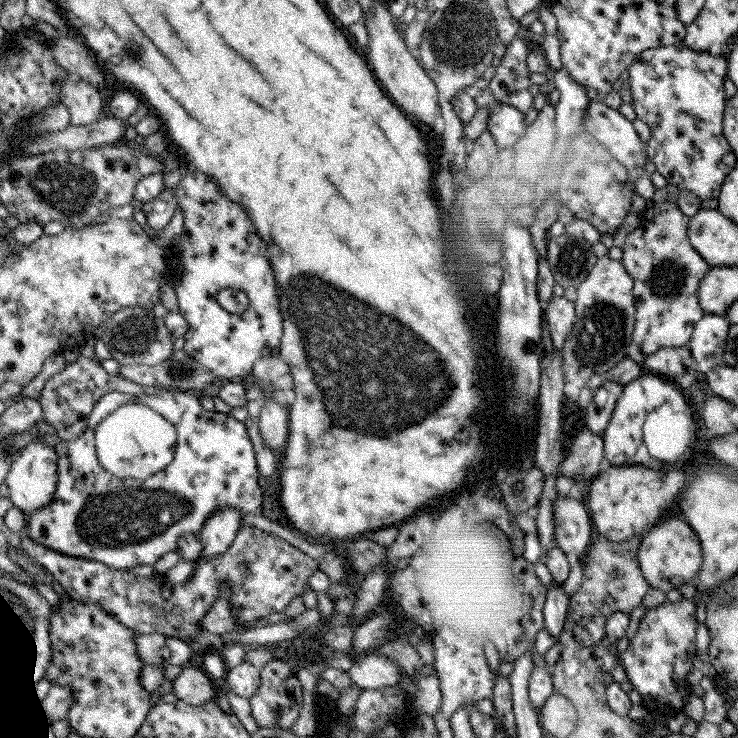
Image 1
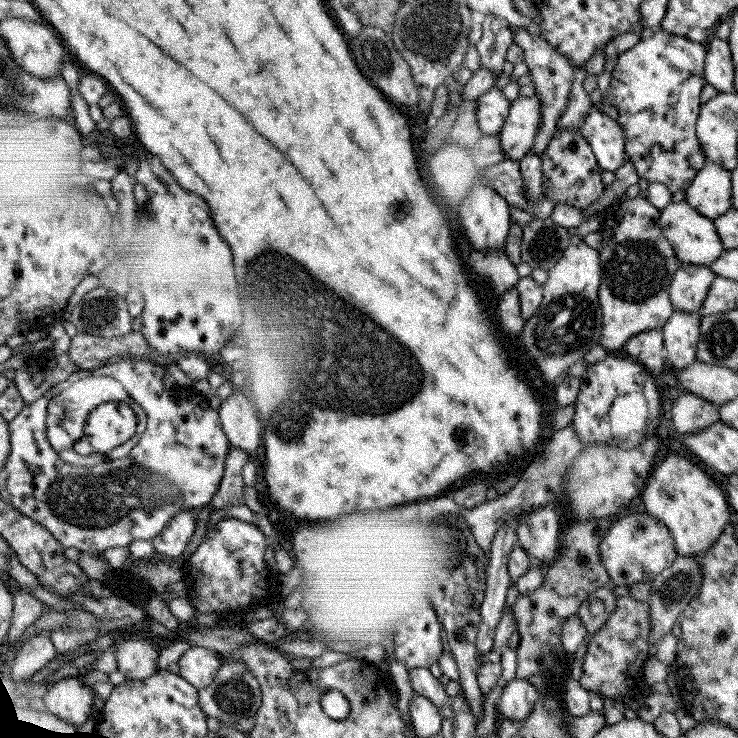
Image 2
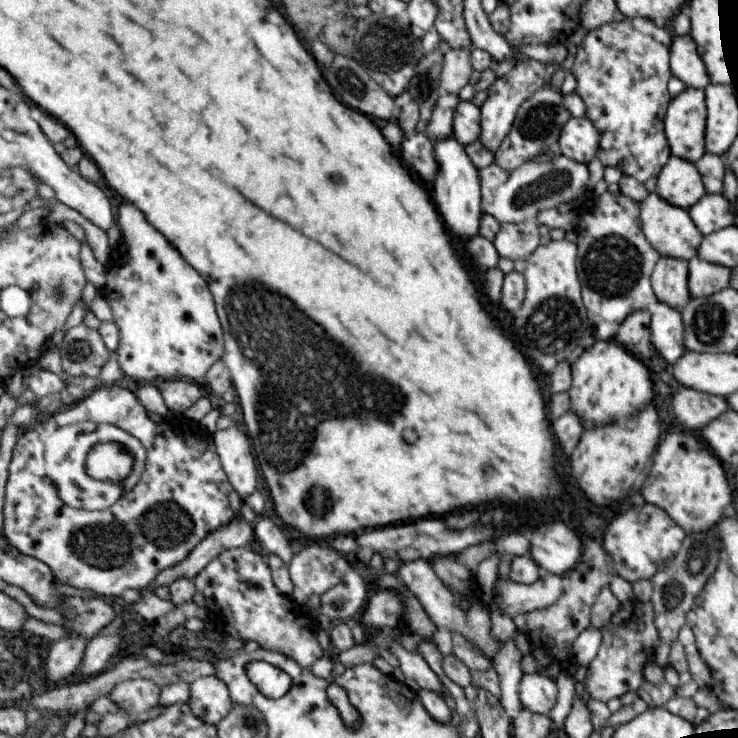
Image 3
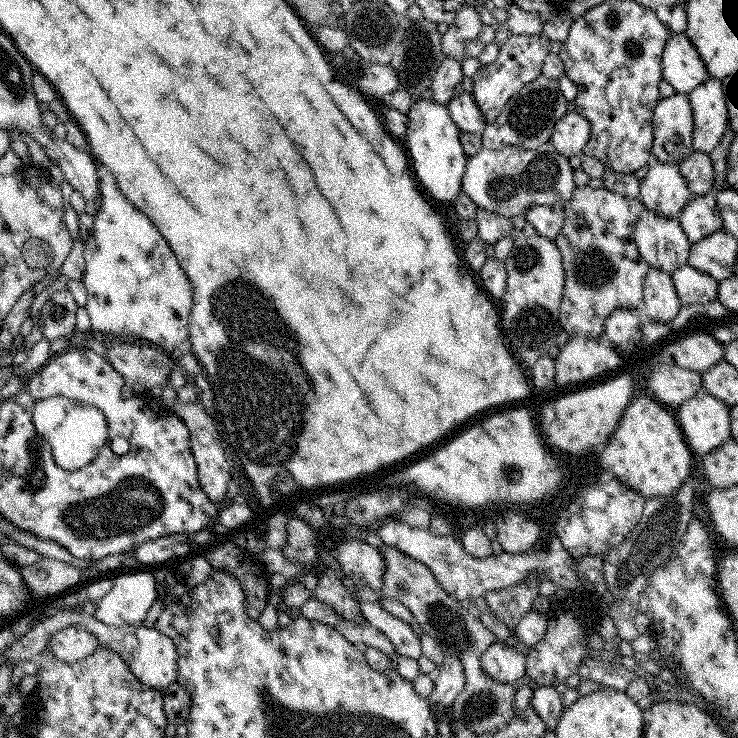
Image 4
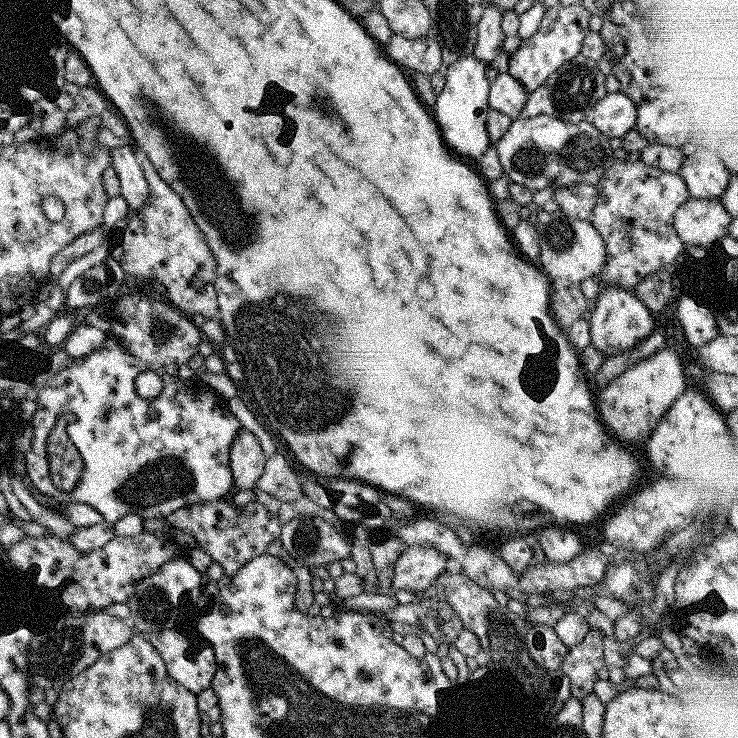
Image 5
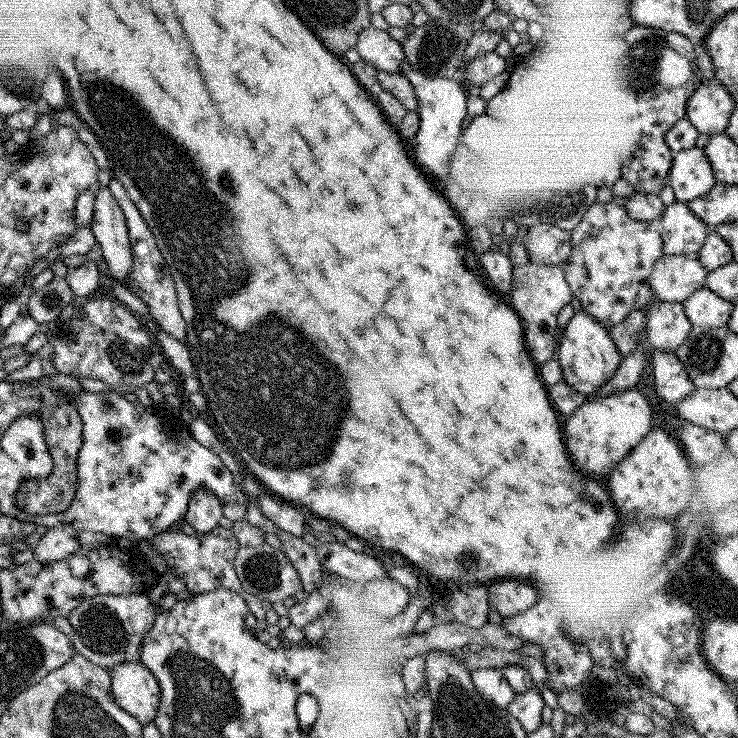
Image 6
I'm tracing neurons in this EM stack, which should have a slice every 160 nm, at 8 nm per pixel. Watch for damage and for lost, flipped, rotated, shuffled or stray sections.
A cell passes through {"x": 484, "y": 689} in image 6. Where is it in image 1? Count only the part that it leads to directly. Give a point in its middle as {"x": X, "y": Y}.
{"x": 558, "y": 719}

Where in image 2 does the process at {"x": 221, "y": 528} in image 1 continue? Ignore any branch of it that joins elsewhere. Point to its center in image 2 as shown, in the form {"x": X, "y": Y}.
{"x": 173, "y": 542}

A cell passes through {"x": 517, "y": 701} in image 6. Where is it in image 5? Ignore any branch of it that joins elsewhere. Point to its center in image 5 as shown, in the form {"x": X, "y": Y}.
{"x": 582, "y": 663}

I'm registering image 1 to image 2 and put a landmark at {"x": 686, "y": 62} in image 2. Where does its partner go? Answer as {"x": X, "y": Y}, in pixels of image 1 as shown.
{"x": 705, "y": 67}

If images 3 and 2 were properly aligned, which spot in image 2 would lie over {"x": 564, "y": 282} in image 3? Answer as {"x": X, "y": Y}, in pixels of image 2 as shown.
{"x": 578, "y": 282}

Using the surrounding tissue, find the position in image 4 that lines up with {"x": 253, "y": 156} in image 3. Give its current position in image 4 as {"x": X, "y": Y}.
{"x": 245, "y": 129}

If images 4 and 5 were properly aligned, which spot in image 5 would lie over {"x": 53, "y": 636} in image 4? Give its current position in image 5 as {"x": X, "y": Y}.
{"x": 99, "y": 633}

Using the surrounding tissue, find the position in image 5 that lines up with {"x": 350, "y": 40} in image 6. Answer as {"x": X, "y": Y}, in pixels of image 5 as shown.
{"x": 364, "y": 5}

